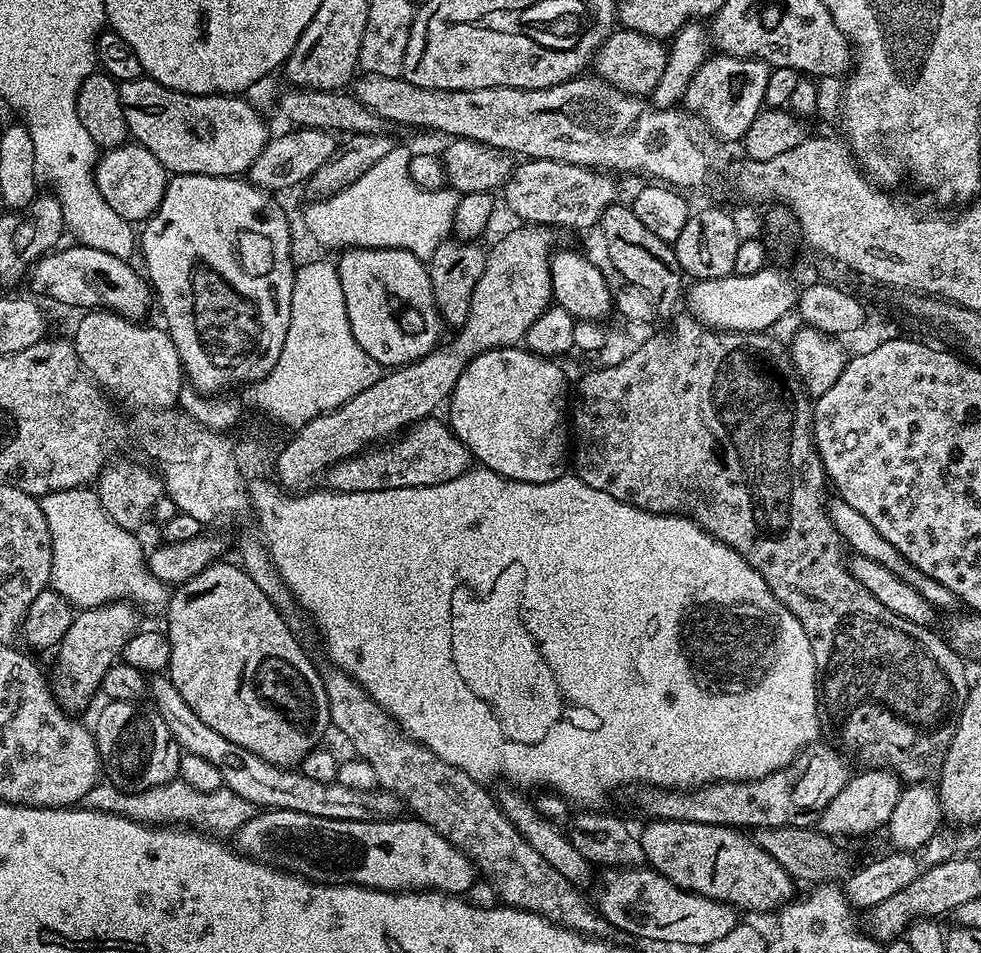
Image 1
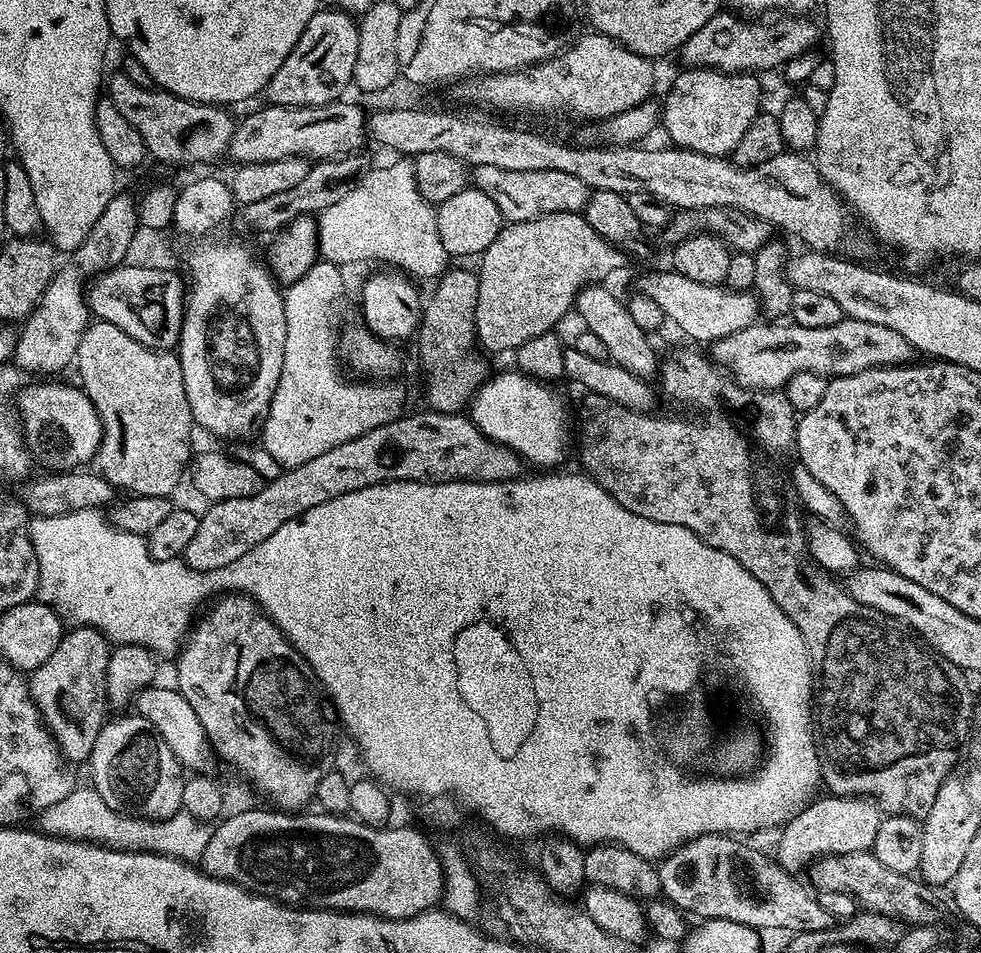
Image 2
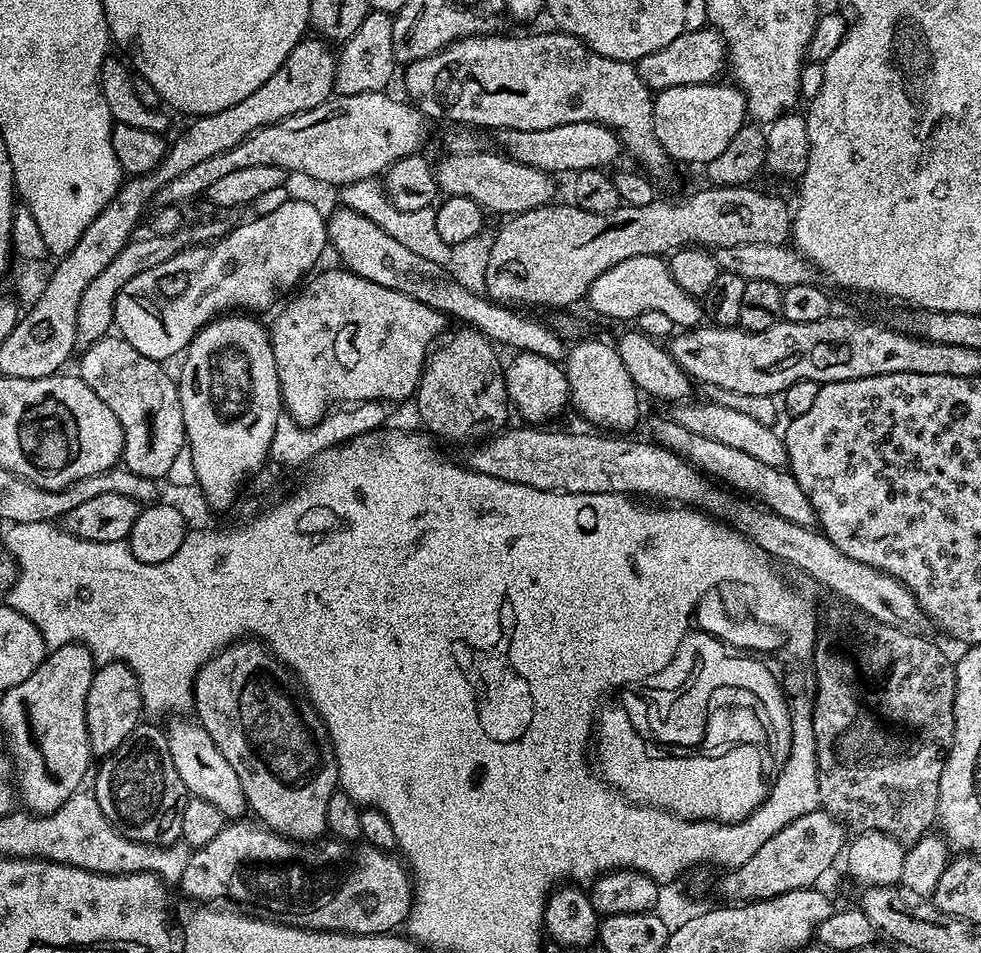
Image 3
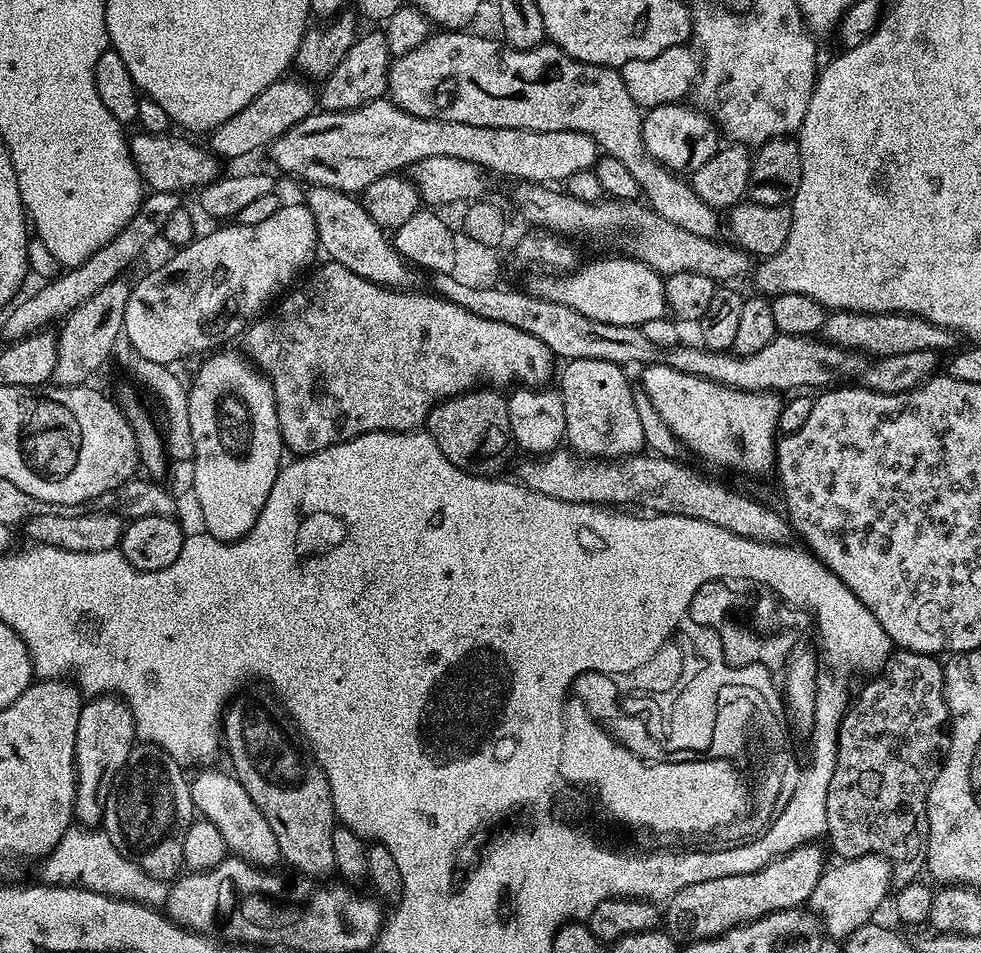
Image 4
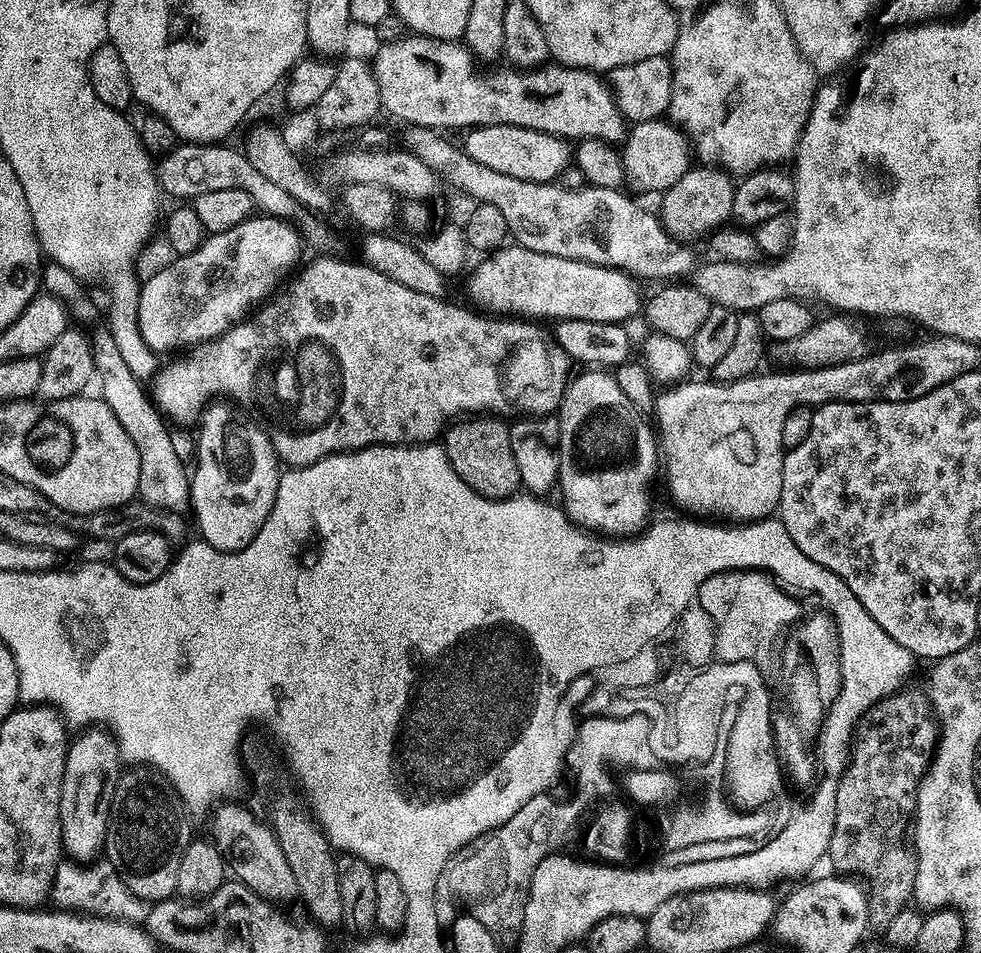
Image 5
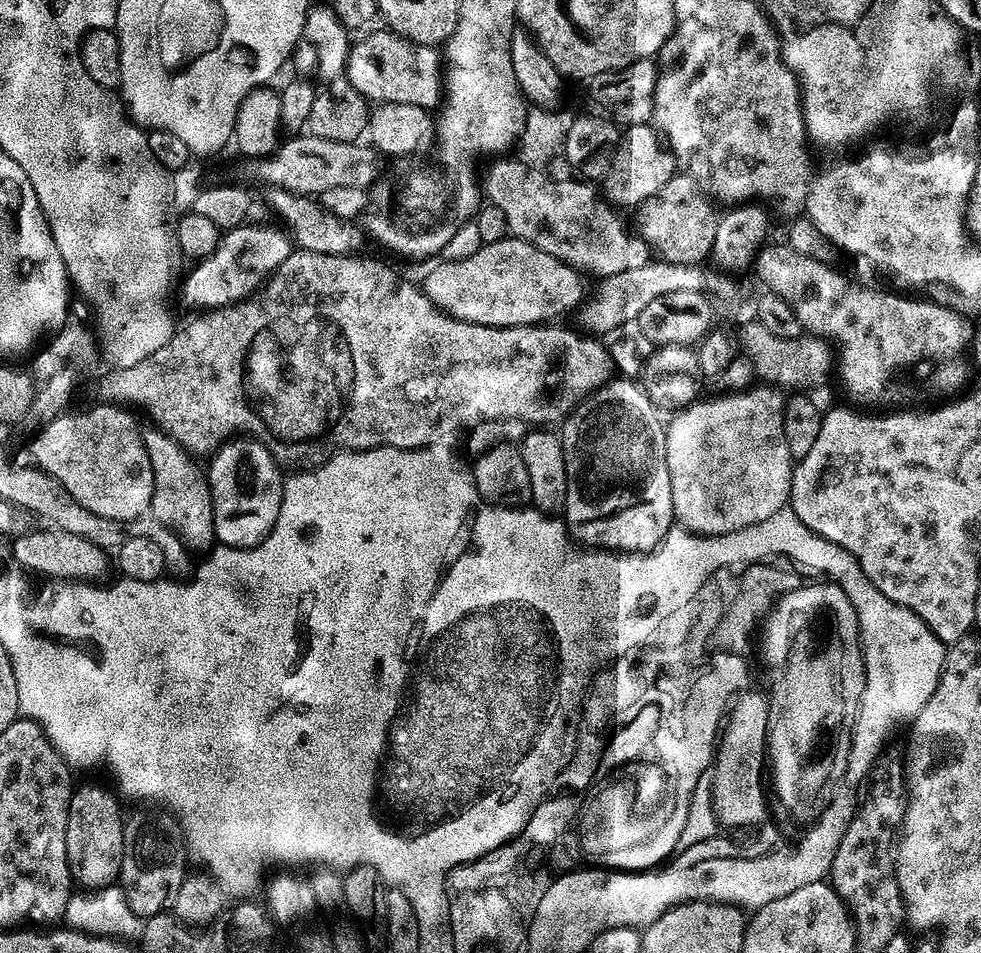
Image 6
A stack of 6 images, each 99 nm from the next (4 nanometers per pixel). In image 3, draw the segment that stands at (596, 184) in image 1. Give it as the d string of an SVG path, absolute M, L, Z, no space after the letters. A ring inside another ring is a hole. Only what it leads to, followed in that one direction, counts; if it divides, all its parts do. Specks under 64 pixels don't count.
M481 150L444 154L444 157L434 164L437 189L445 197L461 196L473 199L484 210L490 208L494 212L501 212L504 218L518 216L522 212L540 208L543 204L553 203L555 196L552 195L555 194L556 188L552 185L553 177L549 173L496 152Z

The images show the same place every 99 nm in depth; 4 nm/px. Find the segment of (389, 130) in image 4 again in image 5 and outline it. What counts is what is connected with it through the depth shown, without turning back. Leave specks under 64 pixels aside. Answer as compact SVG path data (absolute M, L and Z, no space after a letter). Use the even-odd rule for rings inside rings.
M481 124L465 136L468 137L462 141L464 153L474 158L474 162L482 162L482 166L490 166L490 170L498 170L498 174L510 174L527 182L550 183L563 177L574 156L567 139L513 124Z

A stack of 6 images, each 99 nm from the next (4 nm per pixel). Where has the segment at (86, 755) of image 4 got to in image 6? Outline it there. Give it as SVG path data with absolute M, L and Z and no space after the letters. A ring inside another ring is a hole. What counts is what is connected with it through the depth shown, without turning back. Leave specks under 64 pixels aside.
M88 784L73 791L64 819L65 858L73 881L81 889L110 888L117 883L124 849L124 821L115 802L98 785Z

